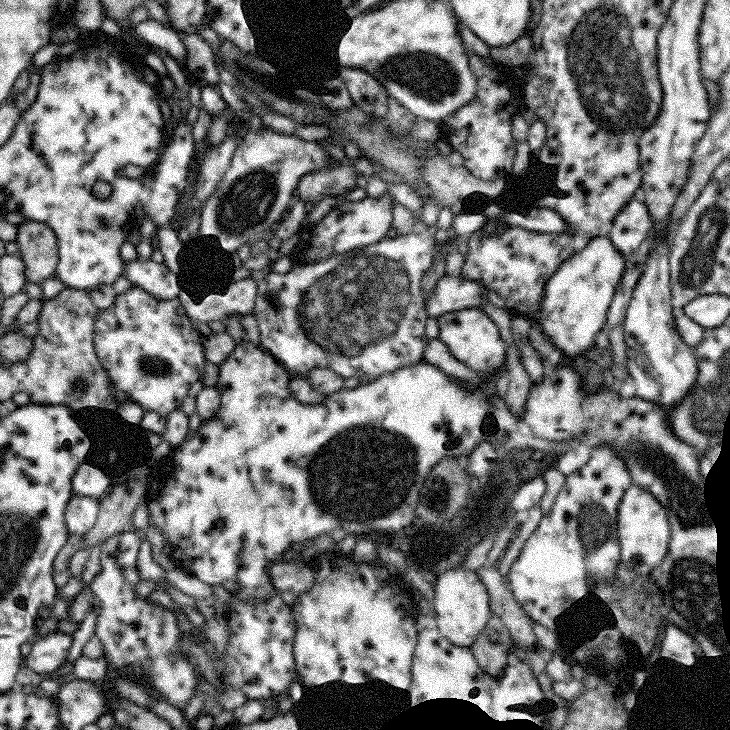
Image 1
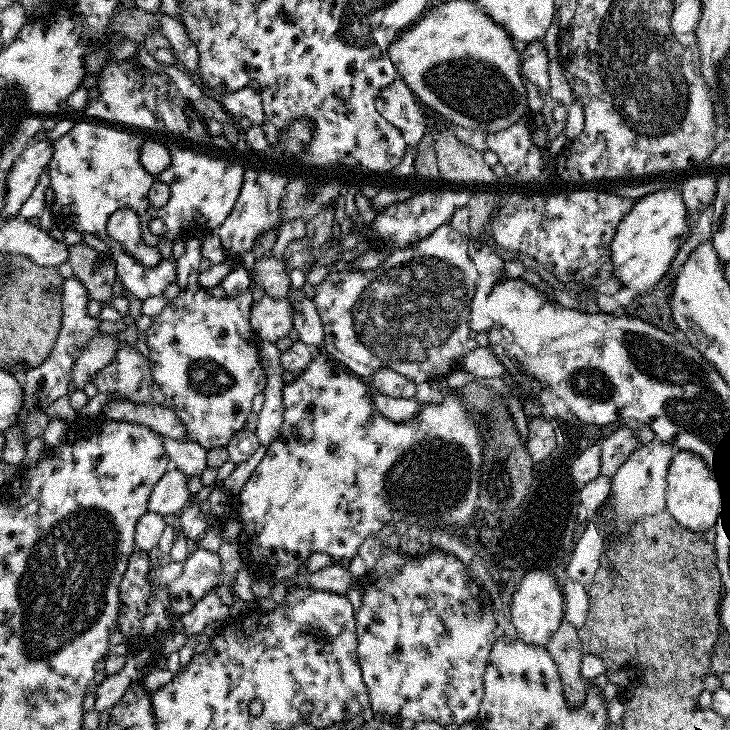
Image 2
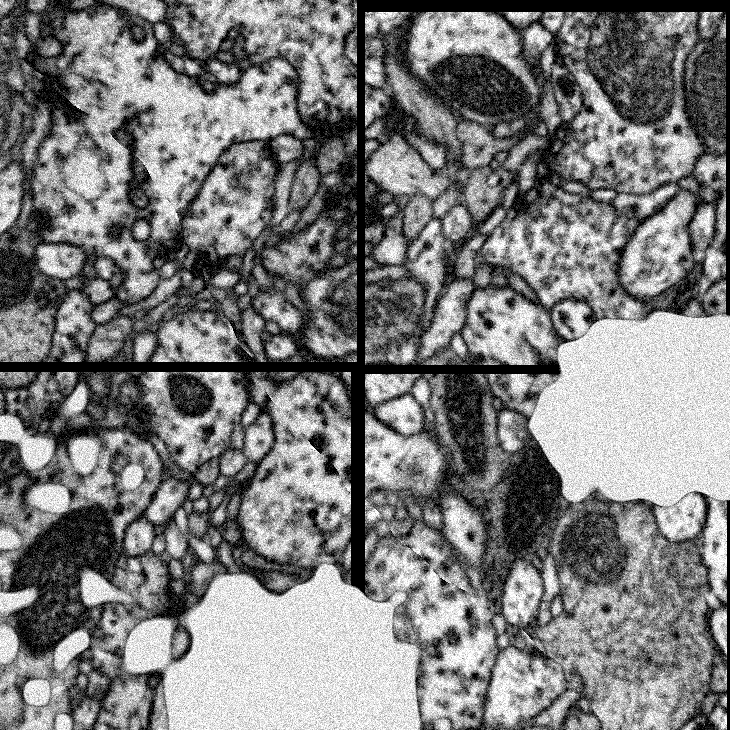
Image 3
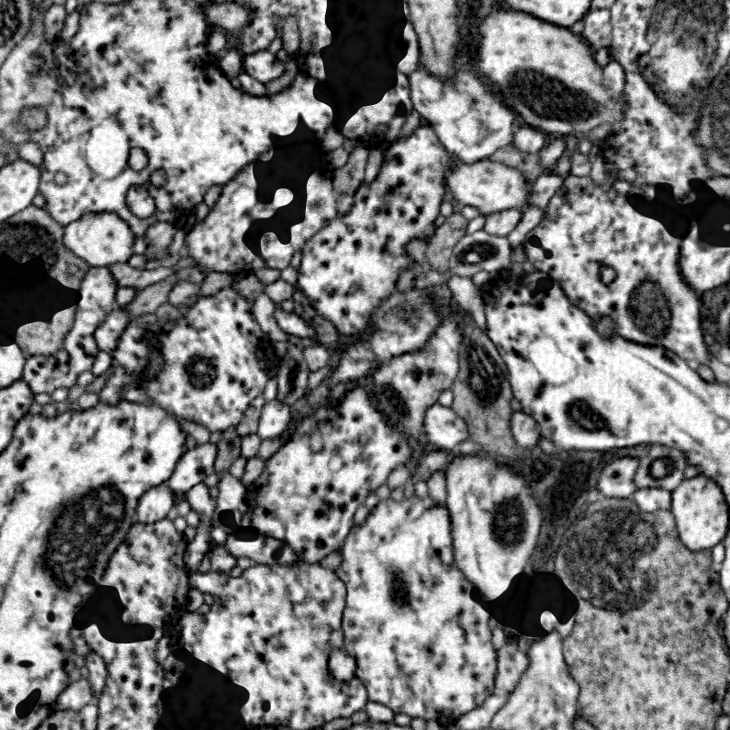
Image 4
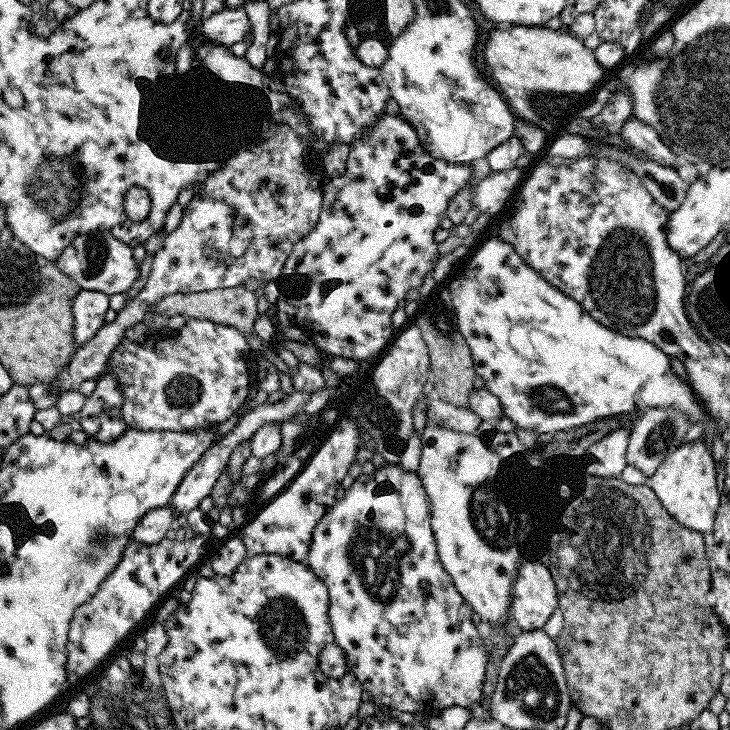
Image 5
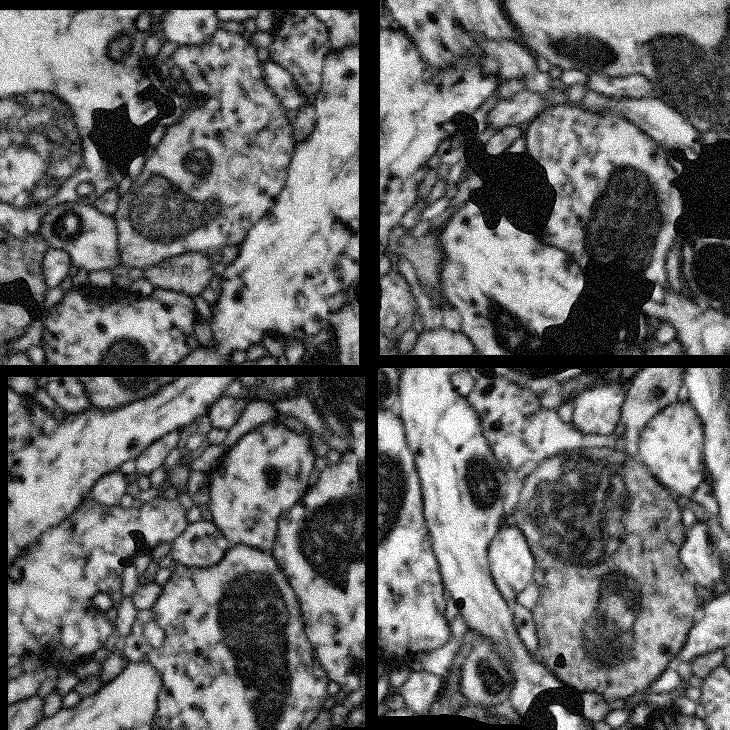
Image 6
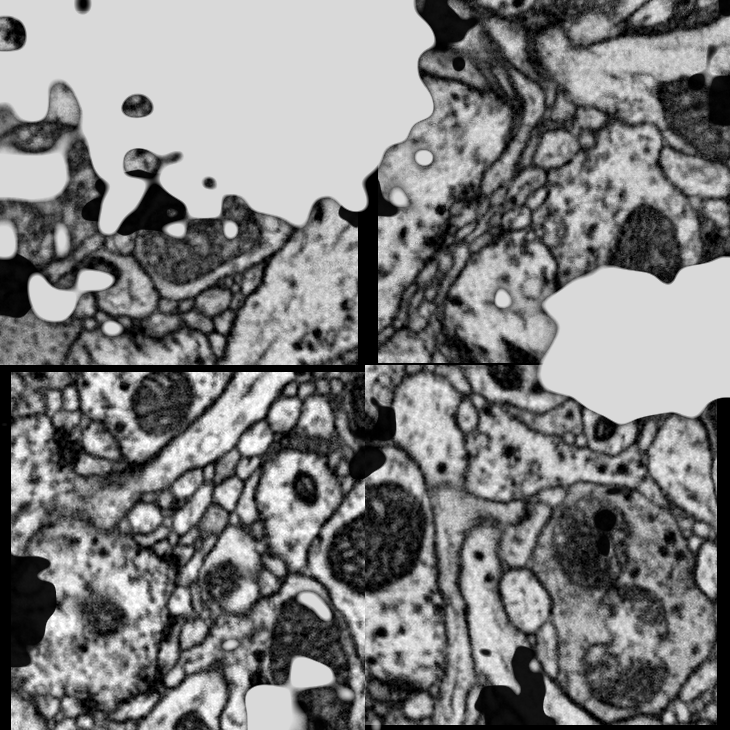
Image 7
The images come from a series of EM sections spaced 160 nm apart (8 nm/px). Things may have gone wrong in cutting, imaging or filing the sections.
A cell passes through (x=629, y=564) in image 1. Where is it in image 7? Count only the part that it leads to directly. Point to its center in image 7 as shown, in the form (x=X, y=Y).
(x=679, y=462)

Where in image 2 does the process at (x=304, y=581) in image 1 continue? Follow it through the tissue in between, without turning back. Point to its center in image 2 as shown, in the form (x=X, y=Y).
(x=333, y=579)

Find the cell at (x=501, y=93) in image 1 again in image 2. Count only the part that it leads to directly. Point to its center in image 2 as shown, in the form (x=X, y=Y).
(x=523, y=161)

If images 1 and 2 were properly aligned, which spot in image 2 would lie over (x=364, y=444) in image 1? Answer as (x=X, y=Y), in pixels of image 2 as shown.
(x=430, y=450)

